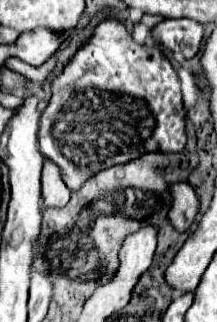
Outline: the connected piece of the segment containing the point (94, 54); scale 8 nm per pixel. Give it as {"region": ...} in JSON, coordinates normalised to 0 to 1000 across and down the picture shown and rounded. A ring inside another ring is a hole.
{"region":[[[479,56],[240,248],[240,304],[184,360],[175,453],[203,491],[267,509],[286,559],[350,596],[378,584],[378,565],[452,540],[452,528],[608,503],[682,472],[839,472],[857,453],[848,360],[829,242],[737,143],[627,137],[544,56]]]}

